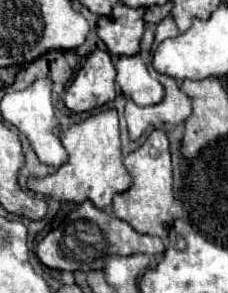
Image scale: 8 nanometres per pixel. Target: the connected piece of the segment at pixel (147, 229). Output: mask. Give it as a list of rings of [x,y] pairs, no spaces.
[[[154,129],[144,145],[140,145],[136,151],[132,151],[126,159],[124,165],[128,173],[132,175],[134,183],[130,189],[118,193],[114,197],[114,215],[126,223],[130,223],[138,233],[144,235],[156,235],[166,239],[170,225],[172,225],[172,163],[170,163],[170,151],[168,151],[168,137],[164,131]]]

